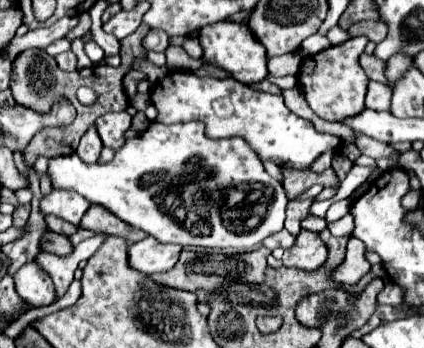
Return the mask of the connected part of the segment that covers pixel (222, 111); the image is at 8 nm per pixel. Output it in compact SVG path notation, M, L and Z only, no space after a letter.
M170 71L152 87L152 103L160 111L162 123L202 121L210 137L244 137L260 159L270 159L276 165L288 163L290 167L310 167L312 161L326 149L338 151L340 137L318 133L306 119L294 115L282 101L282 95L254 91L234 79L198 77L194 73Z

